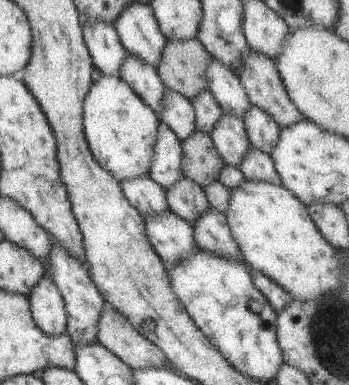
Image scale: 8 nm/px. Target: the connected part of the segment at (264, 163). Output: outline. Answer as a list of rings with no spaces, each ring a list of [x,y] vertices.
[[[249,148],[247,156],[241,160],[241,164],[238,167],[244,178],[251,180],[251,182],[282,184],[272,158],[267,154],[263,154],[261,150],[257,150],[257,148]]]

